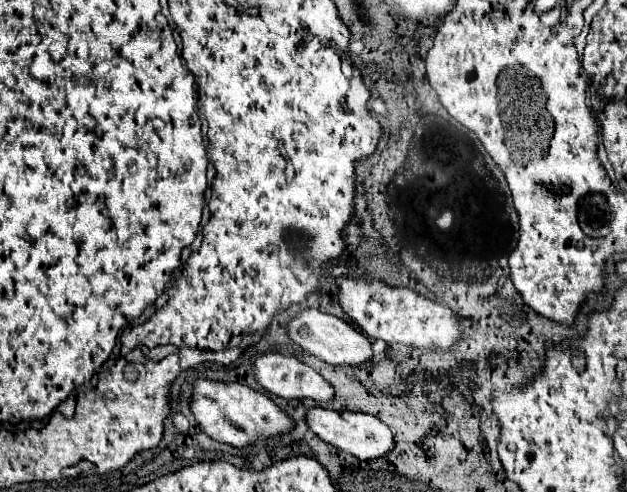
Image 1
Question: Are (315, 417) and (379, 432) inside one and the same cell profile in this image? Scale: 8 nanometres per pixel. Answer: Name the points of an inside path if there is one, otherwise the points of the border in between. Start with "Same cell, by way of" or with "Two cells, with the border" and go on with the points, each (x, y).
Same cell, by way of (340, 429), (360, 430)

